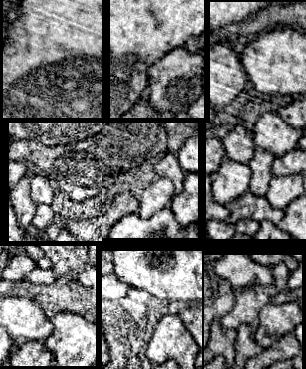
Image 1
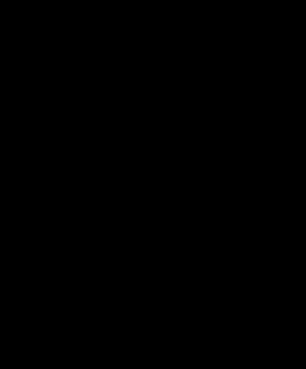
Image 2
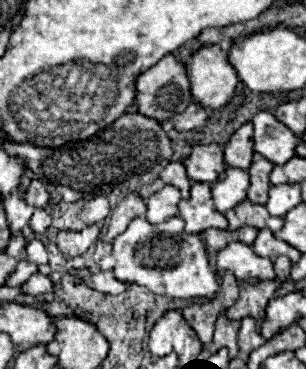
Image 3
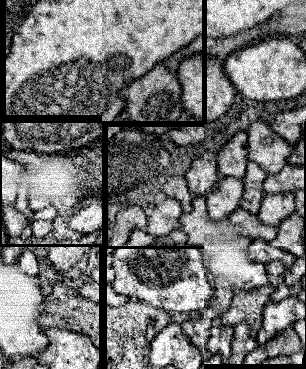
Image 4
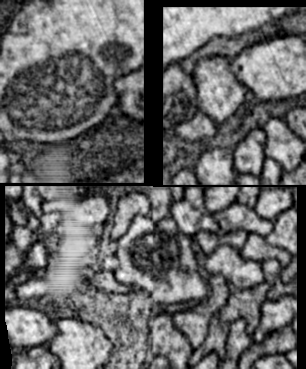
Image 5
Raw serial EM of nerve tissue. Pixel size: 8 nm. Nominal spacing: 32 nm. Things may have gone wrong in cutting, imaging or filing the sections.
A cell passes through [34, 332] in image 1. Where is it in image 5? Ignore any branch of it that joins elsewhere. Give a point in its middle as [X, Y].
[25, 327]

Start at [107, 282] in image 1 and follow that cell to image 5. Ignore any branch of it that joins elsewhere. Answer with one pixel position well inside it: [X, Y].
[105, 281]

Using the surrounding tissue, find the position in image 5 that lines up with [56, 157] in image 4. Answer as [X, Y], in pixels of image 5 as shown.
[48, 148]

